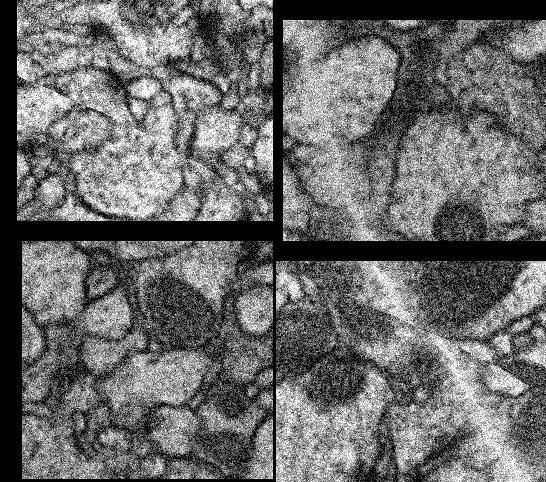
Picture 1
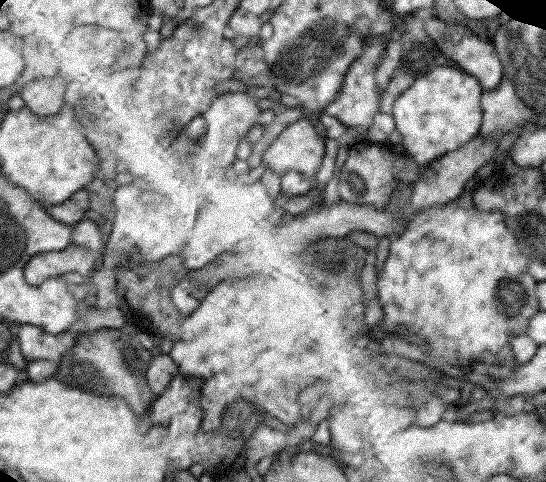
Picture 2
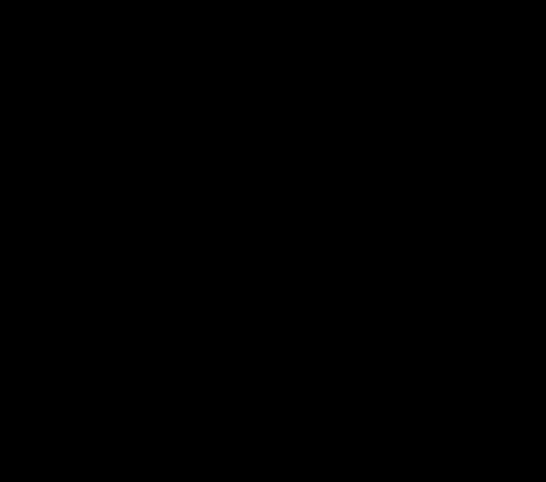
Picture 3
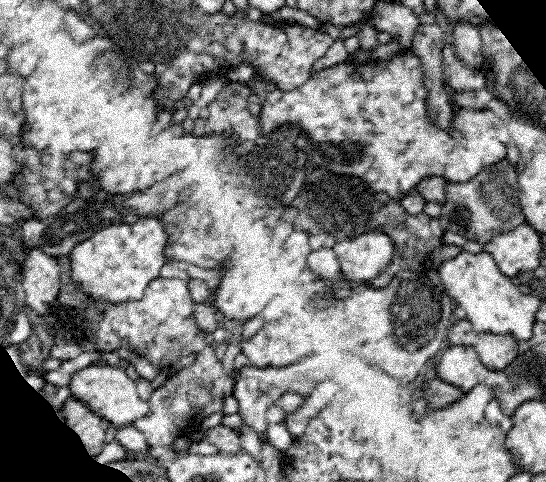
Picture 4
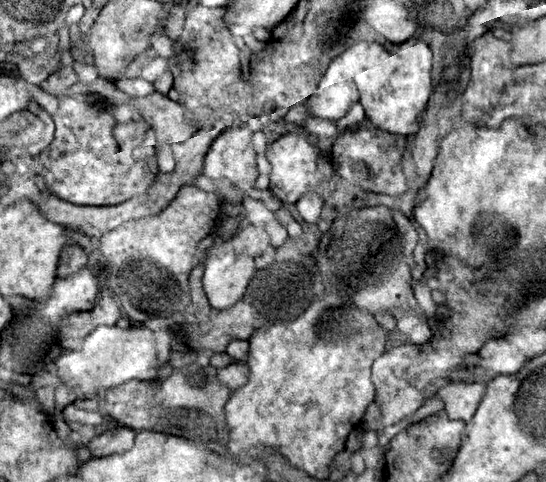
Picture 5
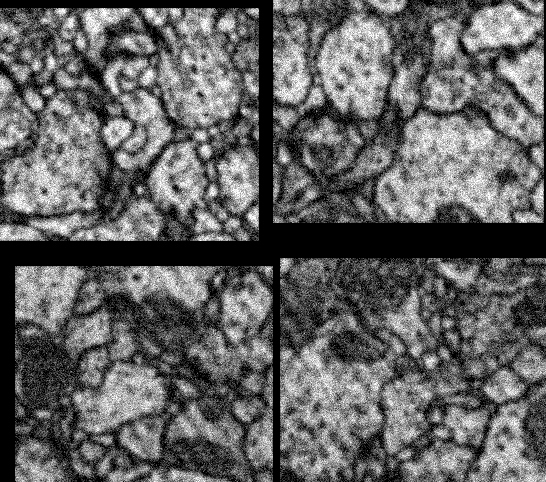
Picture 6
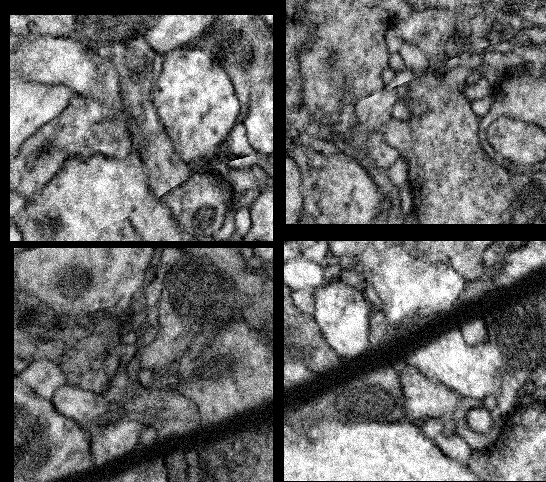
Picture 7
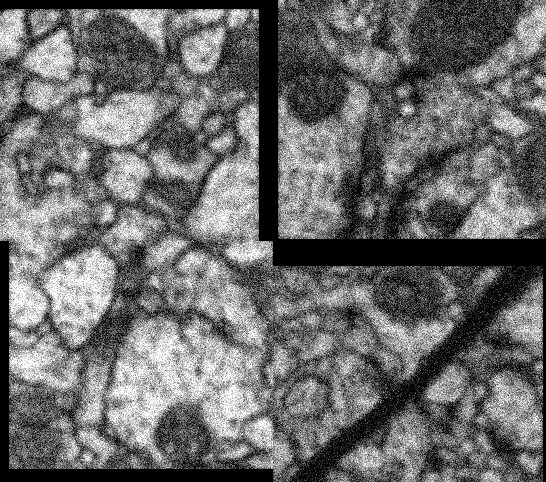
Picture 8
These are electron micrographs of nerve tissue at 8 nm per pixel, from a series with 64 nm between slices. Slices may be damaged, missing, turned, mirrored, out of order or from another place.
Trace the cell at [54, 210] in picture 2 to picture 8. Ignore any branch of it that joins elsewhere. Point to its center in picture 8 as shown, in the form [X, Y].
[43, 19]

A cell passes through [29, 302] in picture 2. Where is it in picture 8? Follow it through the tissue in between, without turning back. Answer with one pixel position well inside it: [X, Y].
[119, 121]

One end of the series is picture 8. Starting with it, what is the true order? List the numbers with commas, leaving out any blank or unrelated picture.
8, 1, 4, 5, 6, 7, 2

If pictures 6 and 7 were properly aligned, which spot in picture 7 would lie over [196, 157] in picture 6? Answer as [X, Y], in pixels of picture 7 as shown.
[323, 168]

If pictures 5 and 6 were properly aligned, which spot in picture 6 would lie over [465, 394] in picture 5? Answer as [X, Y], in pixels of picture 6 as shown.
[474, 419]

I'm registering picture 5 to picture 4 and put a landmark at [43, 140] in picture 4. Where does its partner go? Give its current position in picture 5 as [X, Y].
[507, 132]

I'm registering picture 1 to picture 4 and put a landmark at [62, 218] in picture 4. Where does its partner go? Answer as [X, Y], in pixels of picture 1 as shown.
[429, 63]

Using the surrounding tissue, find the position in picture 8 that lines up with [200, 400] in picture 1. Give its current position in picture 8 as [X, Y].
[148, 146]

